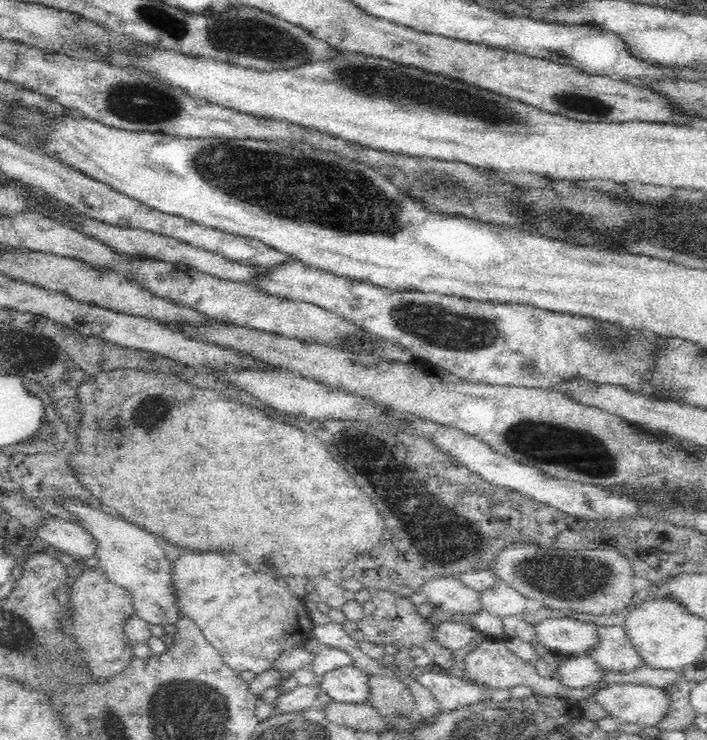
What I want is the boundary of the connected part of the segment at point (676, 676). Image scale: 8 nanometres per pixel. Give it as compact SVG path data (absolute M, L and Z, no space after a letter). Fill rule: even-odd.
M646 665L631 673L614 674L612 671L607 671L605 674L605 684L646 684L665 689L666 687L674 686L678 681L685 681L681 668L666 670Z

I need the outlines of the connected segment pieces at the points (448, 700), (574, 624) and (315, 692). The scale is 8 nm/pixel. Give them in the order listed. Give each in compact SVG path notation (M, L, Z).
M422 672L417 676L417 682L429 689L435 700L440 704L442 711L456 710L482 701L484 690L474 682L464 682L460 674L447 674L446 672Z
M571 617L542 619L534 625L540 642L554 653L585 654L593 651L601 641L599 626Z
M315 678L306 686L296 687L294 690L282 693L273 703L275 712L292 712L304 708L319 708L326 699L321 679Z

